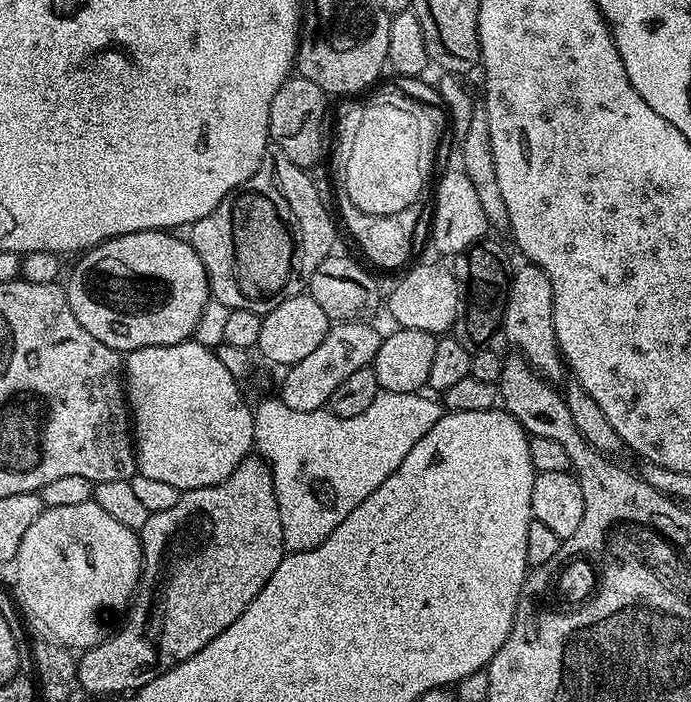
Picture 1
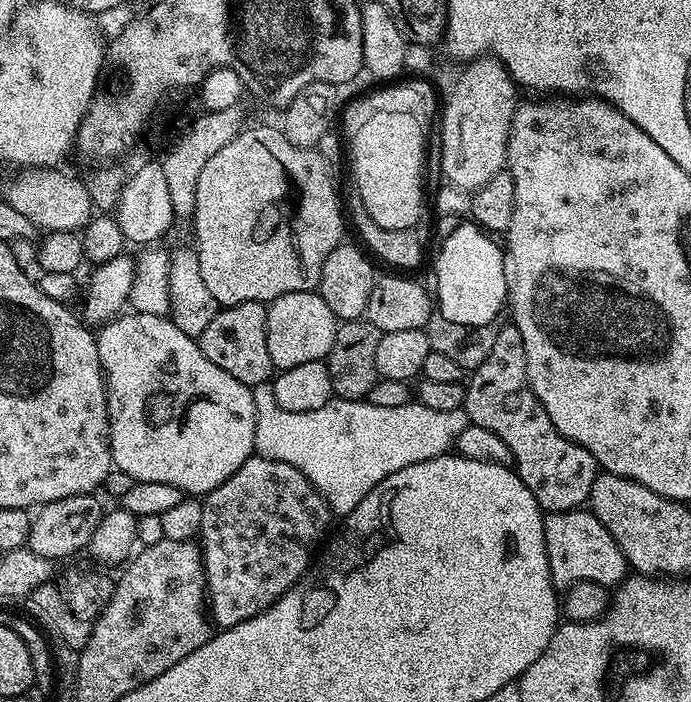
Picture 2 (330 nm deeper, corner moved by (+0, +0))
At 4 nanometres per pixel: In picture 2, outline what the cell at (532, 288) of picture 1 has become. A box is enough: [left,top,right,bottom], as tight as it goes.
[463,322,598,513]

